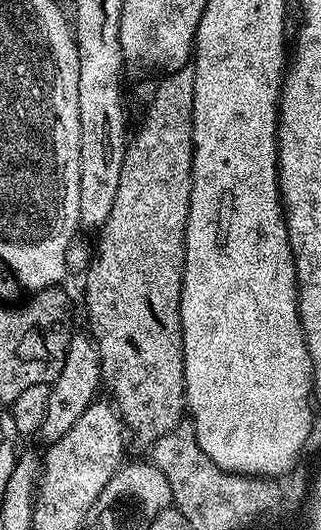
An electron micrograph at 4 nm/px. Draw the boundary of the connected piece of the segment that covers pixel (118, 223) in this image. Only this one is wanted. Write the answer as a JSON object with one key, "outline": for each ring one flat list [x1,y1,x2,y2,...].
{"outline":[[192,64,184,65,179,71,174,73,164,74,160,78,161,81,157,85,157,90,153,93,153,98,149,101,149,110,145,113,145,118,141,121,141,126,137,129,137,134,132,134,131,140,128,142,125,150,125,158,123,159,123,171,119,171,119,191,115,191,115,207,111,207,111,215,107,215,104,225,100,226,99,233,101,238,97,241,97,254,93,257,93,262,89,265,89,274,85,277,85,309,89,312,88,332,91,334,94,341,97,343,99,351,99,359,101,360,101,380,104,388,109,388,108,396,111,398,112,404,115,406,118,413,121,414,122,421,125,422,125,428,139,444,145,447,152,446,153,442,157,441,167,431,171,431,176,425,182,424,183,418,187,413,185,403,185,356,183,355,183,331,181,330,181,280,183,279,183,271,185,270,185,228,187,227,187,215,189,214,189,204,191,203,191,187,193,186,193,108,195,107,195,71]]}

